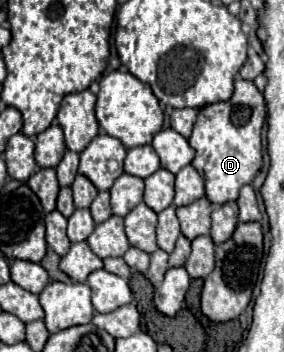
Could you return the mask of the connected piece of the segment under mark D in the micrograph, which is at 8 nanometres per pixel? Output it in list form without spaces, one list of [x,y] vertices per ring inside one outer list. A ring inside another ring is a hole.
[[[236,78],[234,96],[226,102],[204,106],[198,112],[198,120],[188,138],[196,150],[192,166],[202,174],[206,184],[206,196],[214,206],[222,206],[238,198],[244,184],[250,184],[256,172],[262,168],[262,126],[266,120],[266,102],[254,82]]]

